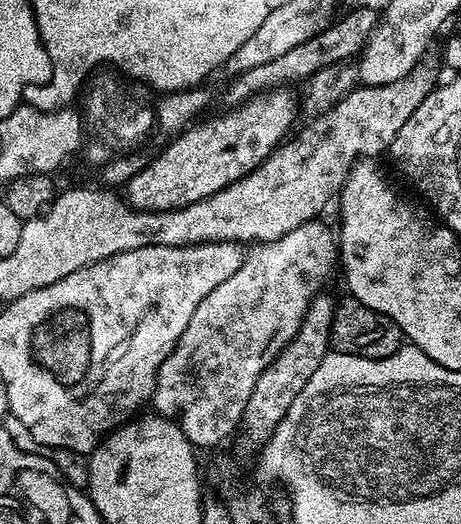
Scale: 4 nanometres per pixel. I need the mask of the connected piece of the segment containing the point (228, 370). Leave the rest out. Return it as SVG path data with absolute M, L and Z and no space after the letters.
M313 220L304 224L298 224L298 228L286 232L284 236L278 236L273 242L255 243L245 253L242 260L242 268L238 268L238 272L234 272L234 276L230 276L230 280L222 280L222 284L218 284L218 288L214 288L214 292L210 292L210 296L206 296L206 300L202 300L202 304L198 304L198 308L194 308L194 316L190 316L190 324L186 324L186 332L182 332L178 344L170 352L170 356L166 356L162 368L158 368L156 387L150 399L151 405L156 405L153 406L155 413L161 414L162 417L168 418L172 422L176 422L178 428L182 428L184 435L192 441L193 447L216 446L219 442L226 441L235 430L237 433L244 417L244 409L250 400L250 392L254 392L254 384L258 384L258 376L262 376L265 368L282 352L282 348L286 348L286 344L290 340L294 340L294 336L306 316L306 308L310 308L310 304L315 300L316 295L327 287L324 285L331 280L332 273L335 270L337 273L338 238L334 233L333 227L331 230L326 223L320 221Z

